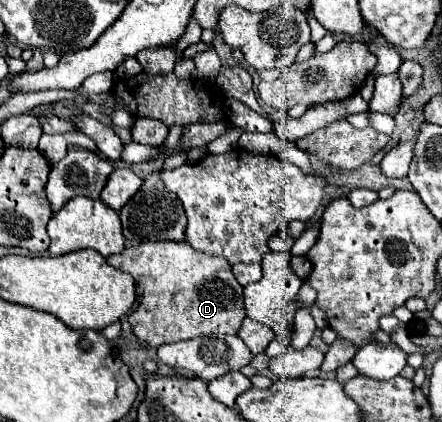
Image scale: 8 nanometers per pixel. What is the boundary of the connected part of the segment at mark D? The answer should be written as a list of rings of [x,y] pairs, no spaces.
[[[144,242],[136,248],[126,248],[120,254],[108,258],[108,262],[136,280],[136,290],[142,292],[142,300],[138,308],[130,314],[128,322],[132,326],[132,334],[138,338],[142,346],[158,348],[162,344],[190,340],[196,336],[208,334],[236,334],[240,330],[242,320],[246,318],[244,300],[242,300],[242,286],[234,278],[230,264],[224,258],[210,256],[198,250],[192,250],[186,242]]]

